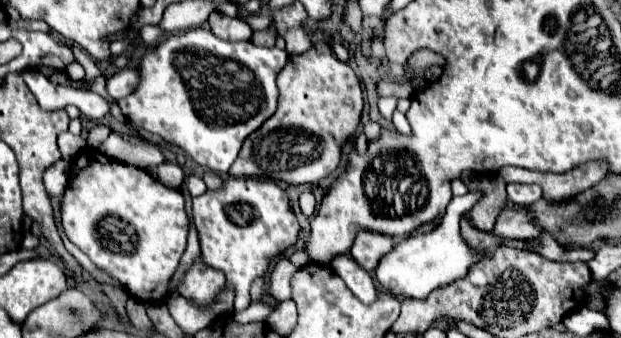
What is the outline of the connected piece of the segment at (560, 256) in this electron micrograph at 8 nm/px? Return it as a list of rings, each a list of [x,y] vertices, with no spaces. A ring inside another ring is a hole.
[[[542,234],[540,236],[542,240],[542,246],[536,248],[534,252],[548,258],[548,260],[554,260],[554,262],[578,262],[578,260],[590,260],[594,258],[594,250],[588,250],[588,248],[566,248],[562,250],[562,246],[558,242],[554,242],[554,238],[550,234]]]

